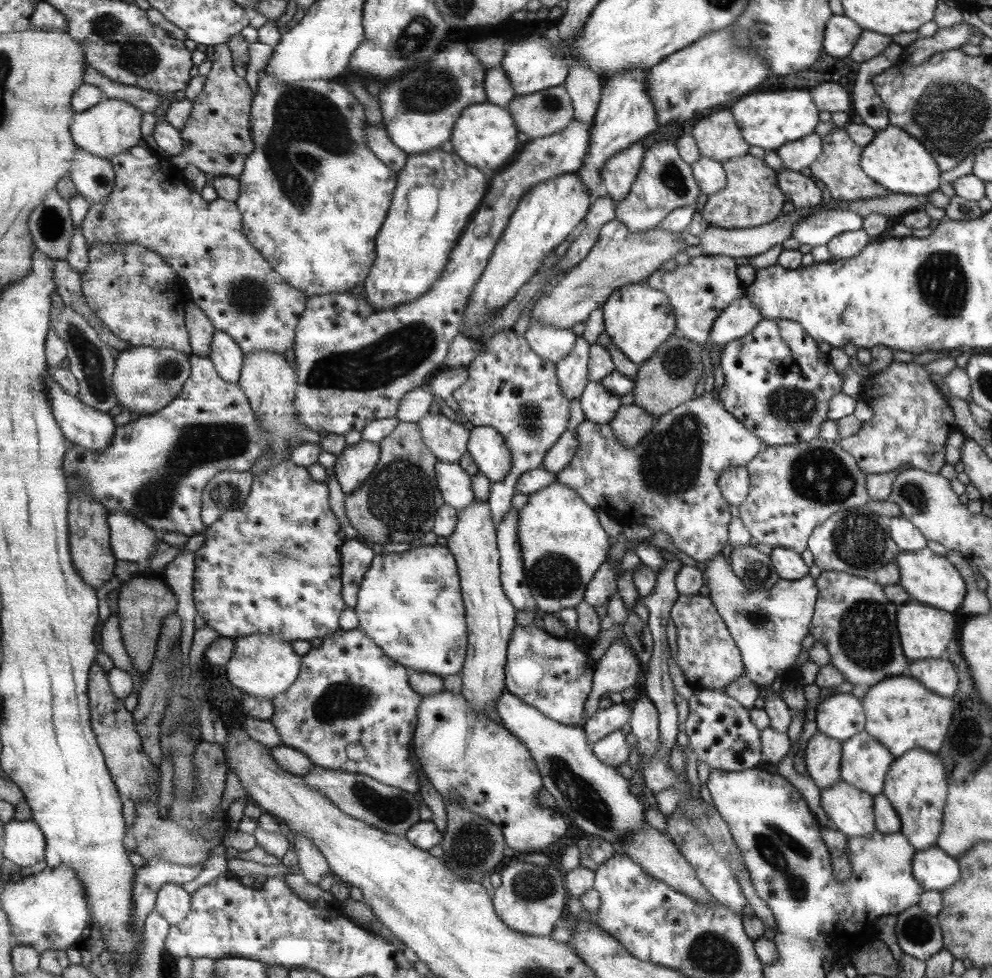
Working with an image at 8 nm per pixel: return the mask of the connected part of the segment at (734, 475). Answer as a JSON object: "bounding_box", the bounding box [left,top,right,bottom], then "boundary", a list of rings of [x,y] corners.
{"bounding_box":[717,466,751,507],"boundary":[[[733,466],[719,473],[717,487],[729,504],[738,507],[749,494],[751,479],[744,467]]]}

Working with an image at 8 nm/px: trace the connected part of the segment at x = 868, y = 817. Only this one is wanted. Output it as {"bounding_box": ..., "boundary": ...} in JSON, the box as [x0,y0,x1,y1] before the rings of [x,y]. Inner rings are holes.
{"bounding_box":[820,781,876,838],"boundary":[[[845,781],[820,789],[820,803],[830,825],[847,838],[870,836],[876,816],[872,796]]]}

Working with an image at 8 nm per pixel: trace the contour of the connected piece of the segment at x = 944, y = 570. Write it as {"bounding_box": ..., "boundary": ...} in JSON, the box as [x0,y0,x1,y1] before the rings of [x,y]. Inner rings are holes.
{"bounding_box":[893,548,966,612],"boundary":[[[923,548],[914,552],[900,552],[893,559],[899,568],[898,586],[909,596],[910,600],[927,605],[937,610],[956,612],[963,604],[966,587],[959,572],[944,557]]]}

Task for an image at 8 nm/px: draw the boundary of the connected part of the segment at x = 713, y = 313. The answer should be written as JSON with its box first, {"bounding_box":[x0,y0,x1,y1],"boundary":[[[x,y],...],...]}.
{"bounding_box":[644,255,743,344],"boundary":[[[699,255],[689,259],[685,265],[677,265],[674,270],[666,271],[662,268],[653,272],[644,282],[651,288],[663,292],[669,298],[675,314],[676,334],[699,344],[707,343],[709,330],[713,322],[720,316],[721,311],[735,299],[743,297],[741,284],[735,276],[735,262],[733,258],[723,255]]]}

